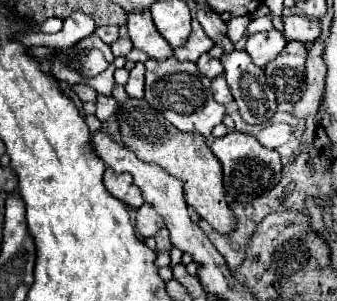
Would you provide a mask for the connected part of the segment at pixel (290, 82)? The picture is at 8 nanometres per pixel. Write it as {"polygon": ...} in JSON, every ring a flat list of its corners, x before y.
{"polygon":[[288,42,286,48,266,64,266,80,270,82,278,102,298,102,306,90,306,60,308,50,302,42]]}

